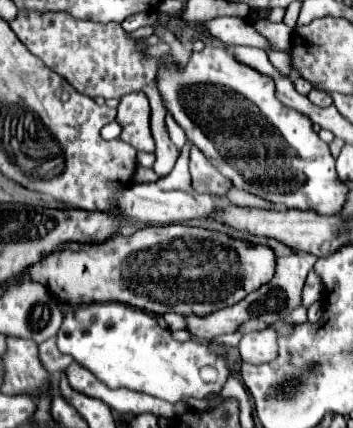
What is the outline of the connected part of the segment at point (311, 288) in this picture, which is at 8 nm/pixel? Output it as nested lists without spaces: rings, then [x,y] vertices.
[[[311,271],[309,277],[307,277],[307,281],[305,281],[303,293],[301,293],[301,305],[303,307],[311,307],[313,303],[317,303],[323,297],[323,293],[325,293],[325,289],[323,289],[321,279],[317,277],[315,271]]]

